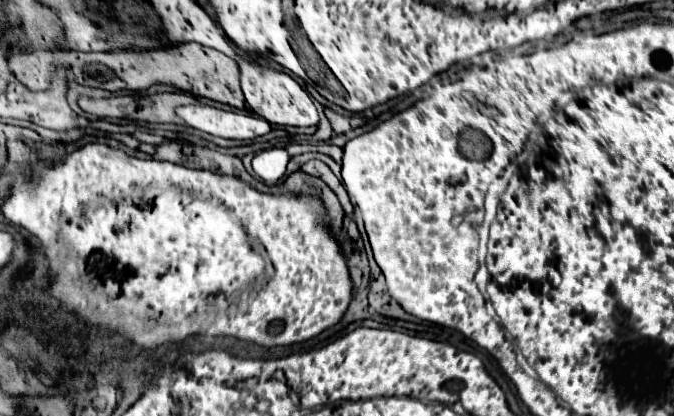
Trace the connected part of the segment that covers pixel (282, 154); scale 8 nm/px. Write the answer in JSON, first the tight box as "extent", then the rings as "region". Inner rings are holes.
{"extent":[253,148,291,185],"region":[[[284,148],[265,149],[255,155],[253,171],[267,185],[275,185],[285,175],[285,167],[287,167],[289,159],[291,159],[291,155]]]}

